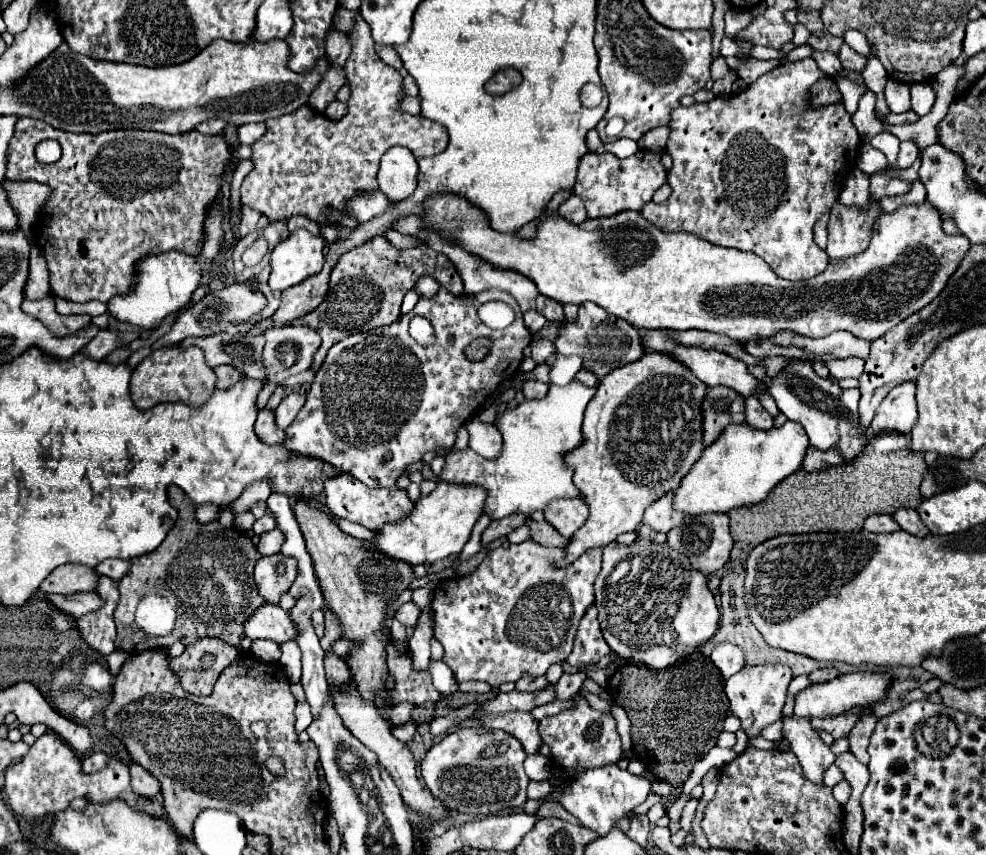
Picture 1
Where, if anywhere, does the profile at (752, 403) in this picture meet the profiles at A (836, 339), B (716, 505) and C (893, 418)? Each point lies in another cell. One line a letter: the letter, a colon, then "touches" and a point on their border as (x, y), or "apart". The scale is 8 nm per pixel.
A: apart
B: touches (757, 427)
C: apart

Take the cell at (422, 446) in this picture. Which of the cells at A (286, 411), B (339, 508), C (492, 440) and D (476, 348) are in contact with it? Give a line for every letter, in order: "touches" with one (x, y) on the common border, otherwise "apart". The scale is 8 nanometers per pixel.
A: touches (298, 412)
B: touches (365, 483)
C: touches (470, 418)
D: touches (474, 340)

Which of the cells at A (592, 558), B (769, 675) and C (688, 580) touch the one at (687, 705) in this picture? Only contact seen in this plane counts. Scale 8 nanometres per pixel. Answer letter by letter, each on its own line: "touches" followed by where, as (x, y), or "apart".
A: apart
B: touches (727, 697)
C: touches (665, 667)

